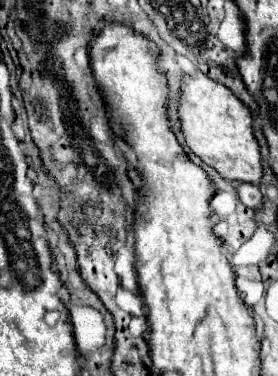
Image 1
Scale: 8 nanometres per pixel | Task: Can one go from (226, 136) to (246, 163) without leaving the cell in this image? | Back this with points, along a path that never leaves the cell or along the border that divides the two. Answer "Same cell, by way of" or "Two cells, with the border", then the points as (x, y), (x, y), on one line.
Same cell, by way of (234, 152)

